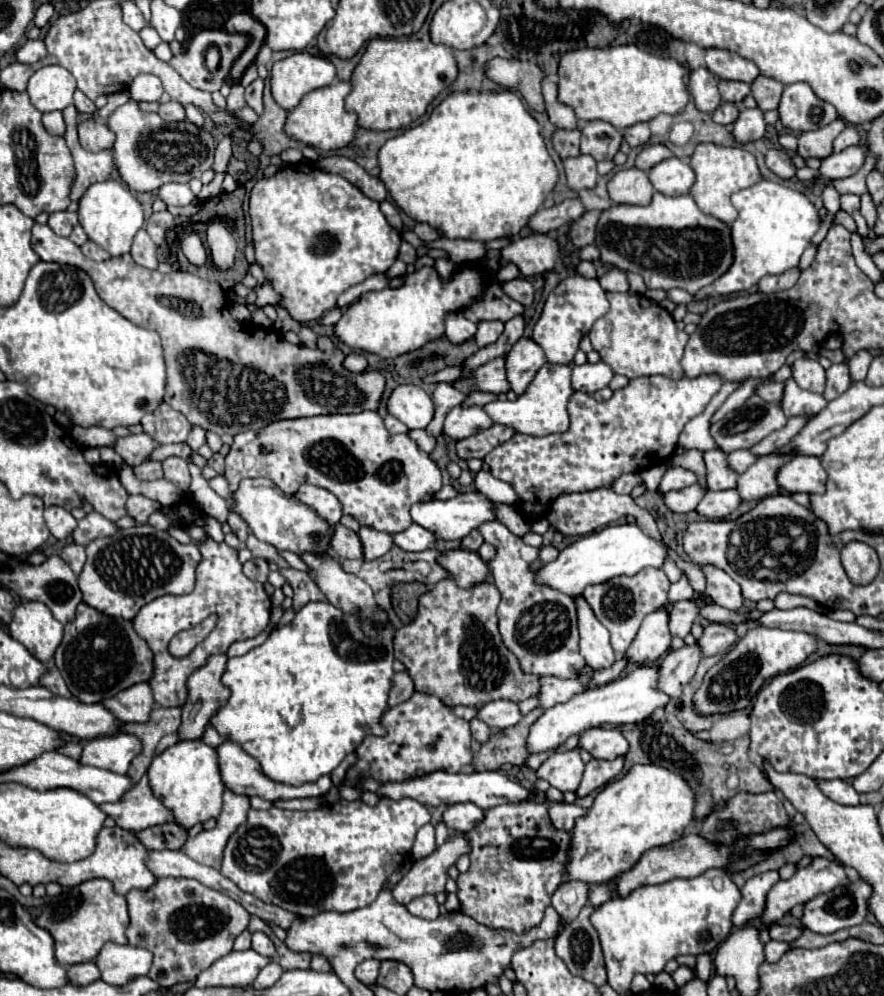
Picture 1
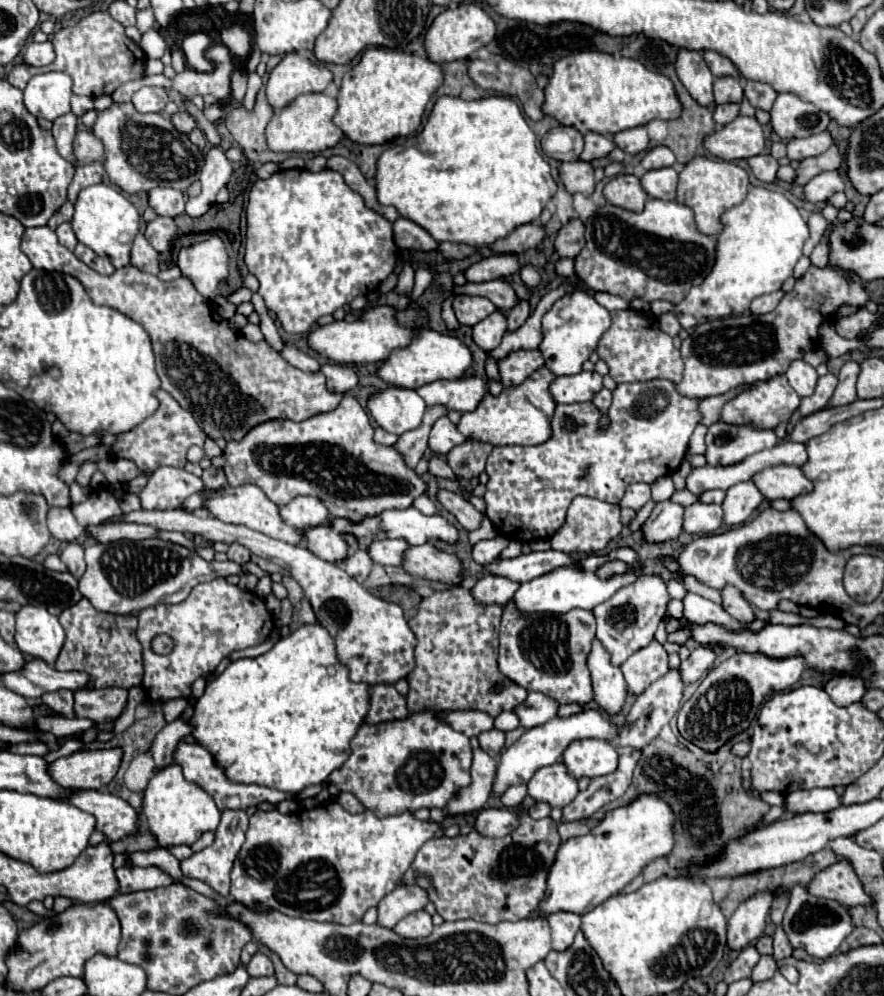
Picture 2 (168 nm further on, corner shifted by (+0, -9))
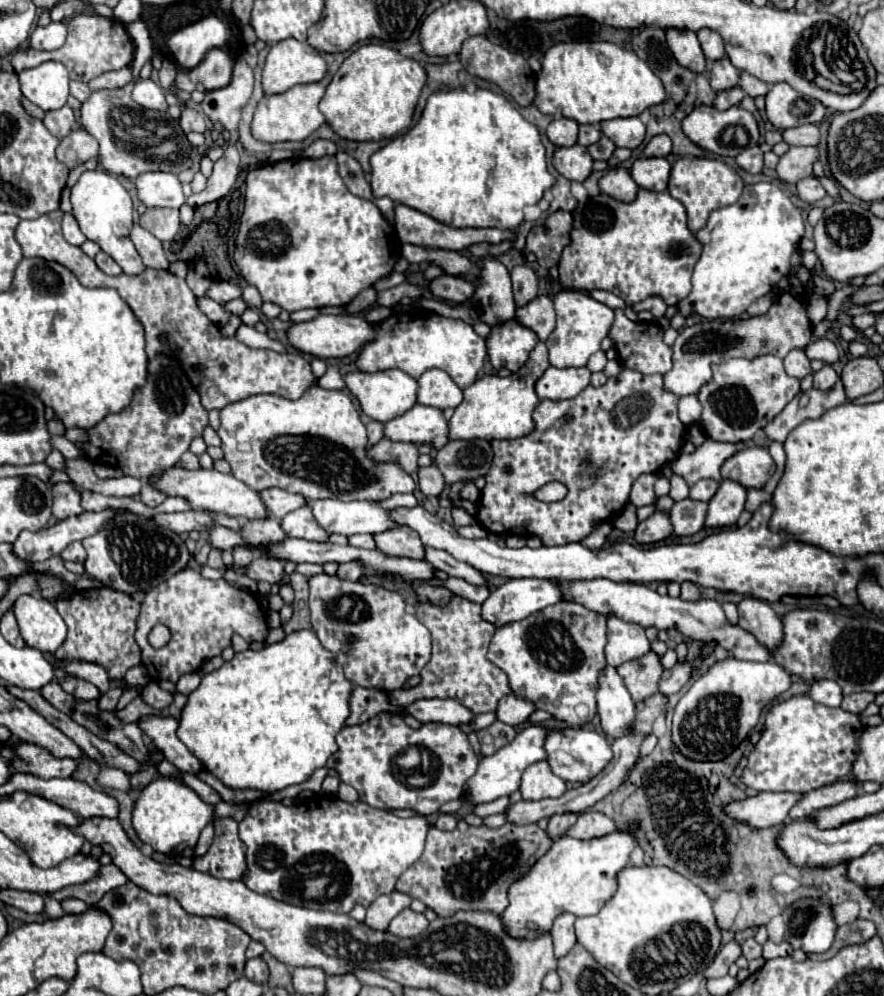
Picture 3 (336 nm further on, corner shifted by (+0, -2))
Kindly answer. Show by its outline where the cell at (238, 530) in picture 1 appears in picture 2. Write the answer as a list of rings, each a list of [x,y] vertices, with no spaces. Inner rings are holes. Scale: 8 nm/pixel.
[[[232,542],[230,544],[230,550],[228,550],[228,558],[236,564],[242,564],[242,562],[248,562],[250,560],[250,550],[238,542]]]

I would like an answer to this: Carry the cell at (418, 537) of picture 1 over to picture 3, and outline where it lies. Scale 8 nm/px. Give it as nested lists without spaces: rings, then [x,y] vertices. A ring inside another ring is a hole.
[[[350,535],[350,537],[348,537],[348,545],[374,549],[374,537],[372,537],[372,535]]]

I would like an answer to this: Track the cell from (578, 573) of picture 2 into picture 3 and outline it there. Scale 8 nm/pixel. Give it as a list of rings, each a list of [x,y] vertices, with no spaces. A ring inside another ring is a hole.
[[[510,579],[502,587],[496,587],[490,593],[490,597],[482,603],[482,619],[492,623],[494,627],[504,627],[504,625],[522,621],[528,615],[532,615],[548,605],[560,603],[560,601],[562,601],[562,591],[556,581],[550,581],[550,579]]]

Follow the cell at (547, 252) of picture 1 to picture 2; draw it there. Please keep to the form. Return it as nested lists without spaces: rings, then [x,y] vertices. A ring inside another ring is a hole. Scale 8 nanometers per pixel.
[[[492,254],[472,264],[464,274],[468,282],[488,282],[512,276],[520,270],[520,262],[514,254]]]

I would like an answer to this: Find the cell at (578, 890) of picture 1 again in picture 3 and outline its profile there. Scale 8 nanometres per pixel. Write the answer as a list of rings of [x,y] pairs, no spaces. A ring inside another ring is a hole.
[[[562,913],[560,917],[556,917],[554,927],[550,931],[552,939],[554,939],[554,955],[560,959],[564,957],[574,945],[576,945],[576,935],[574,935],[574,915],[570,913]]]

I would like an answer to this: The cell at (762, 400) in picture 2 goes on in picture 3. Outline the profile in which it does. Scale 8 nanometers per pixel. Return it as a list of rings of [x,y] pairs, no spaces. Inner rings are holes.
[[[760,355],[754,359],[728,359],[712,367],[712,379],[696,393],[702,405],[700,427],[706,437],[714,441],[746,443],[798,393],[800,379],[786,375],[780,357]]]

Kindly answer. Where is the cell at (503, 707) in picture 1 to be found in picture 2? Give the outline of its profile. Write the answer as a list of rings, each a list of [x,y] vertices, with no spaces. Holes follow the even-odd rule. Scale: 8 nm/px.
[[[474,710],[442,712],[442,718],[446,718],[446,722],[450,722],[450,726],[454,726],[454,730],[458,730],[470,738],[494,728],[494,718],[490,714],[474,712]]]

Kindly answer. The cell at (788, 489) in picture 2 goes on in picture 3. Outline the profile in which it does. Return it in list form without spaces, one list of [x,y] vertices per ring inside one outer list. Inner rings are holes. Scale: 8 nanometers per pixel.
[[[748,445],[742,451],[738,451],[738,455],[726,459],[720,473],[722,479],[736,481],[744,487],[764,487],[764,483],[768,481],[768,473],[772,469],[774,463],[768,449]]]

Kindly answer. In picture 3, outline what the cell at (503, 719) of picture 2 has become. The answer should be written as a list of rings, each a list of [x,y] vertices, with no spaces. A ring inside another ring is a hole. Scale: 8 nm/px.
[[[480,713],[480,715],[476,715],[476,717],[470,721],[470,727],[472,727],[474,731],[480,731],[480,729],[492,725],[494,721],[496,721],[496,715],[494,715],[494,713]]]

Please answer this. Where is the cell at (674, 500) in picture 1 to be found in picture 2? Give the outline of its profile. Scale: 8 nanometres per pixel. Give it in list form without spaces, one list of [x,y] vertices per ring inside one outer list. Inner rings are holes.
[[[664,500],[658,502],[648,518],[648,522],[642,524],[644,538],[648,542],[666,542],[666,540],[676,540],[682,532],[682,522],[684,522],[684,506]]]

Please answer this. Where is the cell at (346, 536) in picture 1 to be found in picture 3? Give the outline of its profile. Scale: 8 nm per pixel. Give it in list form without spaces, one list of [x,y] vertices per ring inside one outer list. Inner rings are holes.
[[[308,505],[298,507],[296,511],[290,511],[282,519],[282,529],[286,531],[288,537],[298,537],[298,539],[308,539],[308,541],[326,541],[328,533],[318,527],[312,509]]]

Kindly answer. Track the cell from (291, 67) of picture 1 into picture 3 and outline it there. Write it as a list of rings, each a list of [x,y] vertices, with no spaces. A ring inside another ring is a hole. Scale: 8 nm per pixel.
[[[284,39],[270,47],[262,69],[262,87],[266,95],[288,91],[298,83],[316,83],[326,75],[326,61],[308,43]]]

